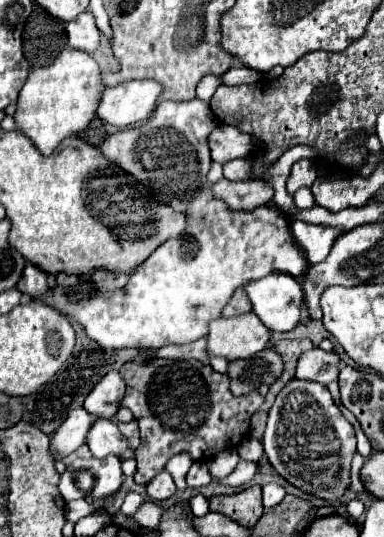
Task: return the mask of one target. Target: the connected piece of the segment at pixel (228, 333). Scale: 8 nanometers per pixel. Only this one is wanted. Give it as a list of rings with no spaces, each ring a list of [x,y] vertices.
[[[243,313],[231,319],[215,319],[209,323],[207,353],[227,361],[247,359],[267,347],[271,331],[255,313]]]

